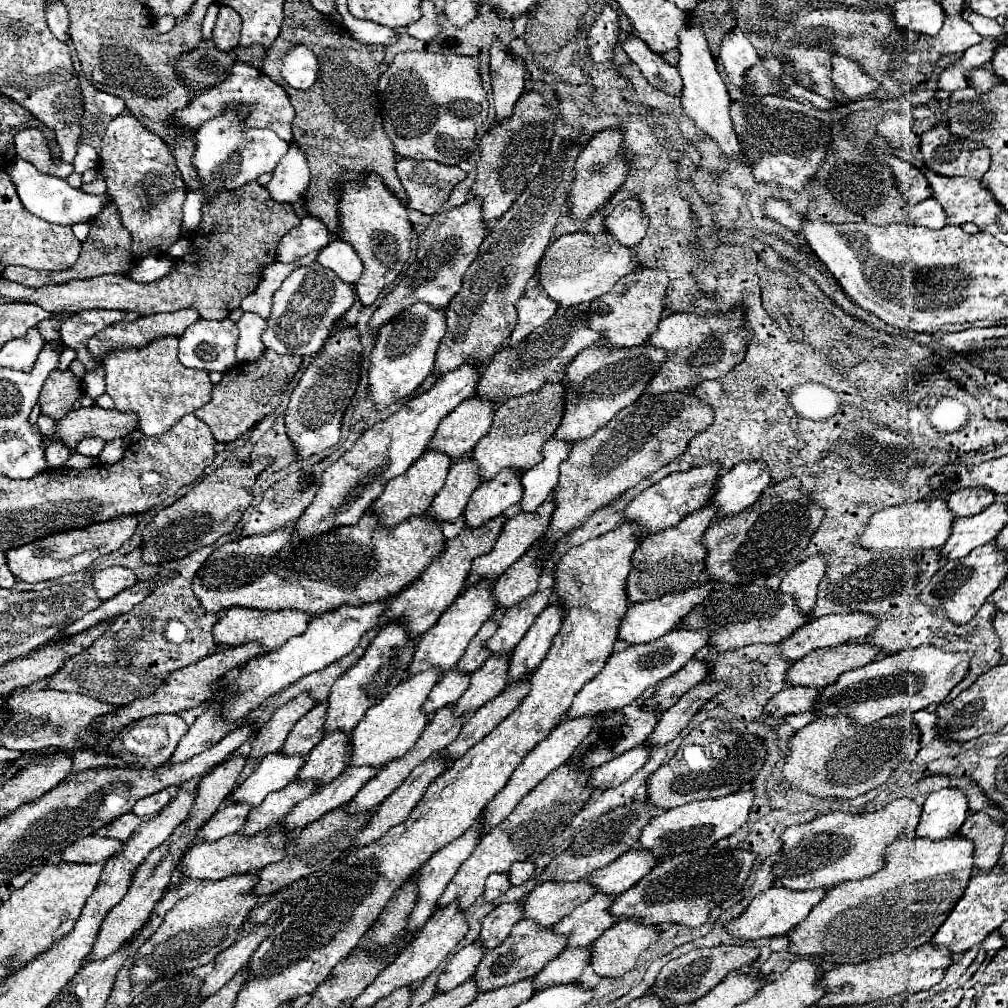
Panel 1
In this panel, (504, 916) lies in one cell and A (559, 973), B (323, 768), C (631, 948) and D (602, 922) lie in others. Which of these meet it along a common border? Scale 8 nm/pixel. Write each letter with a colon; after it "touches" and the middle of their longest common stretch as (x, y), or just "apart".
A: apart
B: apart
C: apart
D: apart

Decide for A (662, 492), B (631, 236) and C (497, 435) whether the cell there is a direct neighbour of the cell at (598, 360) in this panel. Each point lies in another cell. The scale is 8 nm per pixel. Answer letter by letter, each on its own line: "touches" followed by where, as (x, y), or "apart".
A: apart
B: apart
C: touches (563, 407)

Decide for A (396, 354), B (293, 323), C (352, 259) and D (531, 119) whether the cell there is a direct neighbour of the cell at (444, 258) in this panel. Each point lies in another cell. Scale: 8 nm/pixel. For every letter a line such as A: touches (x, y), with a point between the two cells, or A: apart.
A: touches (410, 306)
B: apart
C: apart
D: touches (482, 210)

